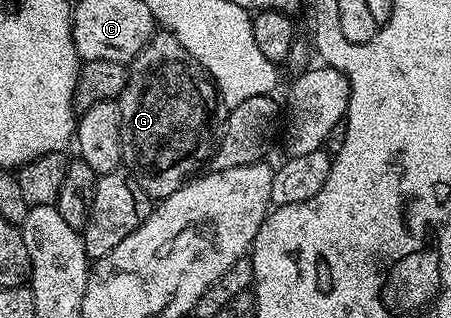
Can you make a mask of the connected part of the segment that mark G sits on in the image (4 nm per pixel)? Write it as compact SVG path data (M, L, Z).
M166 31L156 32L151 41L140 51L135 58L129 62L127 70L127 85L122 94L118 98L119 110L121 111L121 151L123 152L122 164L125 166L126 172L137 179L137 183L152 199L162 199L181 188L182 185L192 175L200 172L199 165L206 166L210 162L221 136L221 117L219 121L219 109L221 110L221 98L219 90L215 88L214 81L211 80L206 70L200 67L197 59L193 59L189 55L189 51L185 51L185 47L181 47L181 43L177 43L177 39L172 33Z

